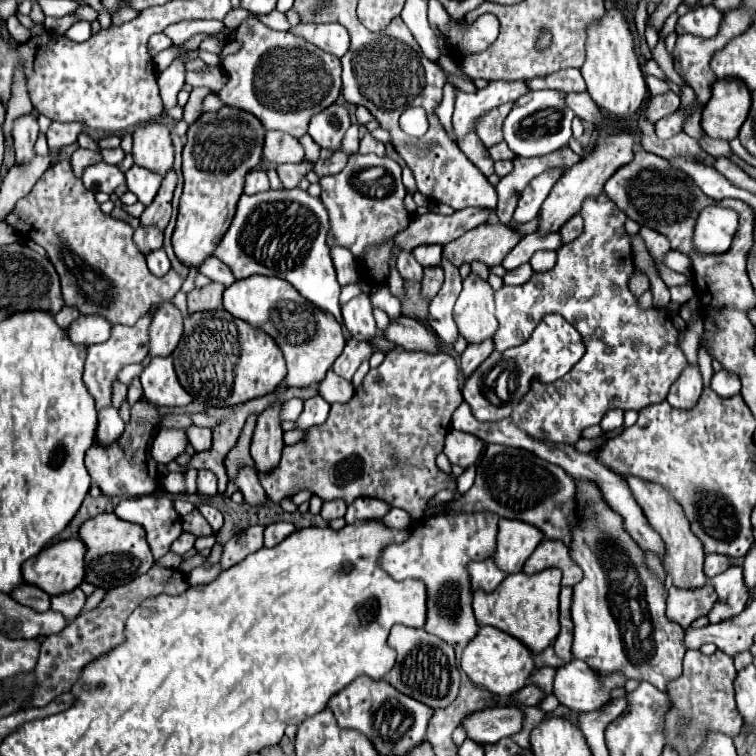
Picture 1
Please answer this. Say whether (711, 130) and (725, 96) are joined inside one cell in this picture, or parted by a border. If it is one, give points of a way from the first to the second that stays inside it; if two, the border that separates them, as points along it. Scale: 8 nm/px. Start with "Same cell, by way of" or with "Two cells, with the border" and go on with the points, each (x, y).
Same cell, by way of (709, 112)

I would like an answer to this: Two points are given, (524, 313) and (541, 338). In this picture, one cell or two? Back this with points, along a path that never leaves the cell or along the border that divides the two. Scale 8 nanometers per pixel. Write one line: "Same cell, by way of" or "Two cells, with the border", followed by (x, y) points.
Two cells, with the border (503, 352), (513, 346), (526, 342), (532, 331), (548, 313), (562, 314), (563, 318), (569, 324), (572, 324), (575, 330), (579, 331), (581, 338)

